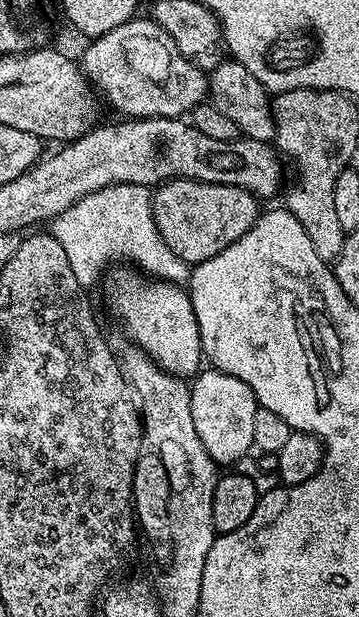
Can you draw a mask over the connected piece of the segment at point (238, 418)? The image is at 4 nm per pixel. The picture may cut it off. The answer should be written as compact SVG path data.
M205 368L192 379L191 416L195 423L195 432L203 440L203 448L217 462L218 467L232 467L240 458L246 457L254 449L255 412L258 410L257 397L243 380L227 376L227 372Z

